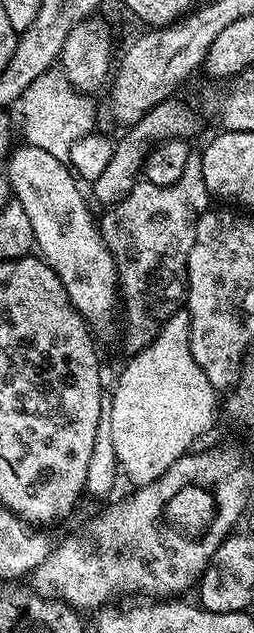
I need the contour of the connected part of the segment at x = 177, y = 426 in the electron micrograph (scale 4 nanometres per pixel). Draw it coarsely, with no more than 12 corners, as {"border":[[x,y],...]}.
{"border":[[172,313],[109,397],[117,467],[159,480],[213,426],[216,390]]}

